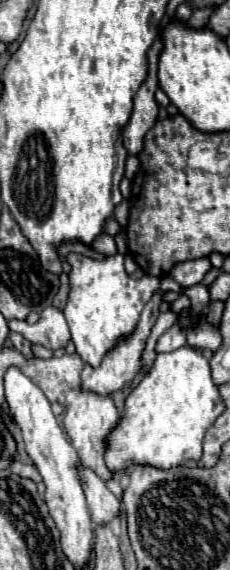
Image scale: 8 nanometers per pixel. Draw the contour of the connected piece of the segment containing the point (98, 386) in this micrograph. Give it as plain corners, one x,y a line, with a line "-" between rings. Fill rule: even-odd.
156,290
152,300
144,306
142,310
142,316
140,316
140,322
138,322
138,328
134,330
134,334
128,338
128,340
122,340
116,344
116,348
112,348
104,360
102,360
102,366
100,368
92,368
88,364
84,364
82,368
82,376
80,376
80,384
82,384
82,390
84,392
94,392
94,394
100,394
100,396
108,396
112,392
118,392
122,390
122,386
132,380
136,376
136,372
140,370
140,356
142,356
142,350
144,350
144,344
146,344
146,338
150,336
150,328
154,326
158,314
160,314
160,304
164,300
164,290

